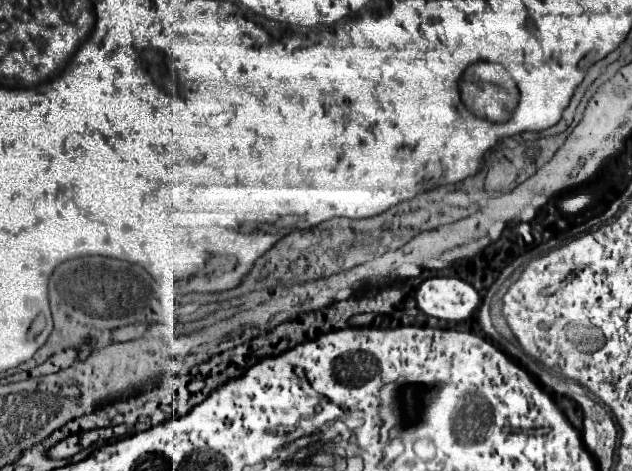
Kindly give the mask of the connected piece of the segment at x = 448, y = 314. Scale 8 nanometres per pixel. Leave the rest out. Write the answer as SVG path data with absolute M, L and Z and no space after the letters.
M434 276L416 290L418 308L438 320L462 322L480 308L480 294L460 278Z

